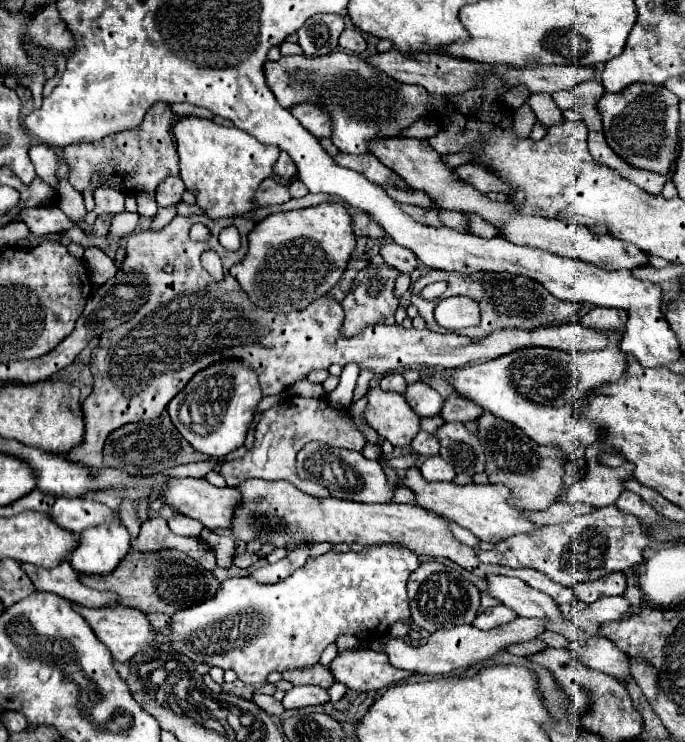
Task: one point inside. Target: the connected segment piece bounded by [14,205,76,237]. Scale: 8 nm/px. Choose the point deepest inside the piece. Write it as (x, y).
(43, 220)

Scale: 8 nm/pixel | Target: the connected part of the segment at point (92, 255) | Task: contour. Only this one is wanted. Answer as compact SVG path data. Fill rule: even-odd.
M88 247L88 249L84 251L84 261L86 261L86 265L88 265L92 283L98 285L98 287L116 273L114 261L112 261L106 253L102 253L98 247Z

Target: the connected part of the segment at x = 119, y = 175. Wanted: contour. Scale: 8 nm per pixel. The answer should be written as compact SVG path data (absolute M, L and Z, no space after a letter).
M156 103L148 109L144 121L140 123L140 127L136 129L130 129L130 131L122 131L122 133L114 133L114 135L108 135L96 143L76 143L76 145L68 145L64 147L64 163L70 167L70 183L76 191L84 191L88 185L90 185L90 179L92 179L92 173L96 169L102 171L102 177L100 177L100 185L112 185L120 191L126 191L126 193L134 193L138 191L140 187L144 187L150 195L156 193L156 187L162 179L166 179L168 175L178 175L178 153L176 153L176 147L174 147L174 139L172 139L172 125L176 121L176 115L168 109L166 103Z

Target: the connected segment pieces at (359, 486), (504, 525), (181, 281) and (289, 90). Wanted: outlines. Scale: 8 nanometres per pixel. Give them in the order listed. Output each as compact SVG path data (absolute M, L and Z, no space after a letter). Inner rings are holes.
M318 441L308 443L304 451L298 453L296 471L300 479L308 479L326 487L330 495L336 499L360 501L360 503L386 503L394 493L394 487L386 481L386 475L378 461L366 459L360 451L328 447L326 443L318 443Z
M410 467L402 479L402 485L408 487L414 493L416 505L430 509L450 521L454 521L456 525L468 529L470 533L474 533L478 539L482 541L492 541L492 543L500 543L504 539L508 539L510 535L516 533L534 533L538 529L538 525L530 523L522 509L514 507L508 503L508 489L500 487L500 485L456 485L456 483L428 483L422 475L418 467Z
M206 215L198 217L174 217L164 229L160 231L144 231L138 235L128 237L128 247L126 247L126 259L122 263L124 271L134 271L144 275L148 279L150 287L150 297L148 301L140 307L140 311L130 319L128 323L120 325L118 329L104 331L100 337L98 347L92 353L90 359L90 371L94 375L94 389L92 395L82 403L84 411L84 443L72 451L72 455L66 455L74 463L88 463L88 467L104 467L102 463L102 447L110 431L132 423L132 421L144 421L144 419L156 419L166 405L180 393L188 379L196 375L196 371L202 371L204 367L210 367L216 363L216 359L242 359L242 363L248 363L248 367L254 367L260 387L264 395L278 395L292 383L304 379L310 371L314 369L328 369L332 363L346 365L346 363L358 363L362 369L372 369L376 371L378 377L388 375L392 371L402 371L408 367L416 365L428 365L428 367L444 367L444 369L454 369L454 367L464 367L468 363L476 361L488 361L496 359L500 355L508 355L512 351L524 349L524 347L550 347L550 349L560 349L568 353L580 353L580 351L596 351L606 345L620 345L620 333L622 331L592 331L590 327L584 327L580 321L574 323L564 323L564 325L554 325L554 327L538 327L538 331L516 331L516 329L504 329L504 331L494 331L488 335L488 339L468 339L458 333L434 333L430 329L404 329L400 325L374 325L362 329L362 335L356 335L352 339L344 339L340 335L340 325L344 321L344 311L340 303L322 297L316 299L308 309L304 311L292 311L286 315L276 315L272 311L264 311L256 307L248 295L242 291L238 281L228 273L228 269L234 263L240 263L248 251L248 233L252 231L254 221L244 219L244 217L232 217L232 219L208 219ZM194 223L202 223L210 229L210 239L206 241L192 241L190 239L190 227ZM234 225L240 231L242 245L238 251L228 251L218 243L218 233ZM206 251L218 251L222 265L224 265L224 279L214 281L214 277L200 265L200 255ZM166 265L172 265L174 271L172 275L164 273L162 269Z
M330 53L326 57L304 57L304 55L292 55L282 57L278 63L266 63L264 67L268 87L276 95L278 103L282 107L292 107L302 101L320 103L332 117L334 129L332 129L332 143L342 153L368 153L368 141L374 137L394 137L400 135L404 127L410 127L418 119L426 119L432 111L430 95L420 85L402 85L398 81L392 81L384 73L378 73L372 65L368 65L364 59L350 55L350 53Z

